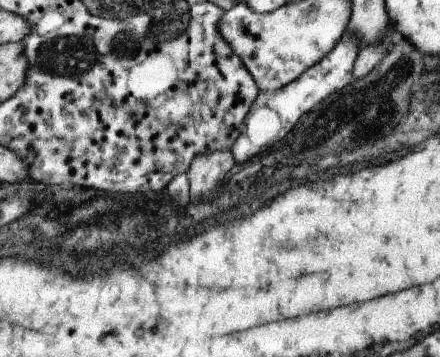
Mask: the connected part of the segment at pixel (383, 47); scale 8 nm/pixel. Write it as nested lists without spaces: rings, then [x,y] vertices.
[[[389,20],[389,29],[385,33],[385,38],[378,45],[364,47],[358,52],[353,66],[353,78],[361,79],[365,77],[381,61],[390,46],[402,38],[403,36]]]

